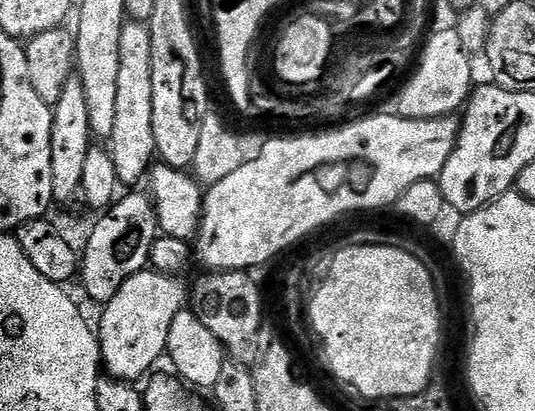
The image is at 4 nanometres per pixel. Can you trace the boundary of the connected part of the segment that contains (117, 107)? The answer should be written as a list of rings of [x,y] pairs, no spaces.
[[[144,22],[125,23],[120,47],[118,102],[114,102],[114,126],[106,144],[114,158],[120,184],[136,186],[149,175],[157,159],[154,142],[154,82],[152,81],[152,30]]]

